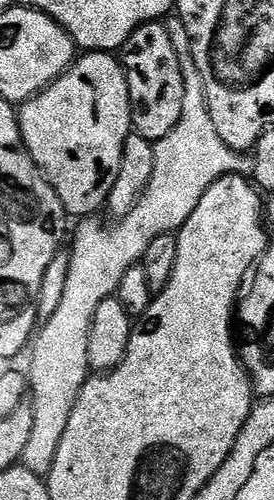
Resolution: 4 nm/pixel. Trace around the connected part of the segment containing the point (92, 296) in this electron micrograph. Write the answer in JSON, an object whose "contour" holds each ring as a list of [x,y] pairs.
{"contour":[[[177,17],[165,20],[168,38],[172,41],[172,49],[176,49],[176,57],[180,60],[180,69],[184,73],[184,109],[176,129],[168,133],[168,137],[154,143],[156,162],[152,164],[152,181],[148,181],[146,192],[140,196],[133,207],[121,216],[111,227],[101,227],[94,221],[82,221],[78,232],[74,235],[74,247],[69,248],[70,268],[68,282],[64,285],[64,297],[60,306],[47,323],[37,328],[29,348],[30,371],[28,370],[28,402],[32,405],[32,433],[28,436],[28,446],[20,460],[21,466],[27,467],[32,473],[42,477],[47,474],[54,460],[54,454],[64,435],[64,425],[68,425],[68,417],[72,415],[72,405],[76,405],[76,397],[80,389],[86,384],[91,374],[88,365],[88,329],[92,329],[92,313],[96,313],[100,301],[117,296],[120,280],[124,273],[134,263],[144,257],[148,245],[156,241],[161,235],[172,235],[181,231],[182,226],[192,217],[192,209],[200,203],[200,197],[216,181],[226,175],[253,176],[254,161],[249,154],[233,151],[224,141],[220,141],[220,133],[216,133],[216,125],[212,125],[212,113],[208,113],[208,101],[204,93],[204,81],[200,81],[200,69],[196,69],[196,61],[192,57],[192,41],[188,37],[188,29],[184,29],[184,21]]]}

